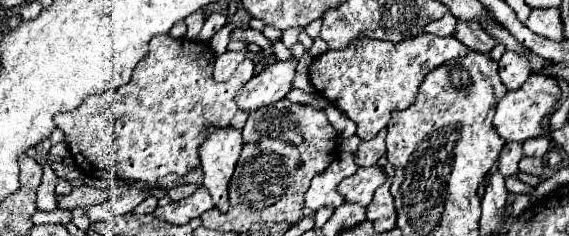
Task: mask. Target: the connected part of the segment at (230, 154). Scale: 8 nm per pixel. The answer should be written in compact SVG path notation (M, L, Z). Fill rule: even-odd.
M231 126L223 130L207 130L207 136L199 146L203 186L209 190L215 206L221 212L229 208L227 186L233 176L237 158L241 154L241 146L243 146L241 130Z

